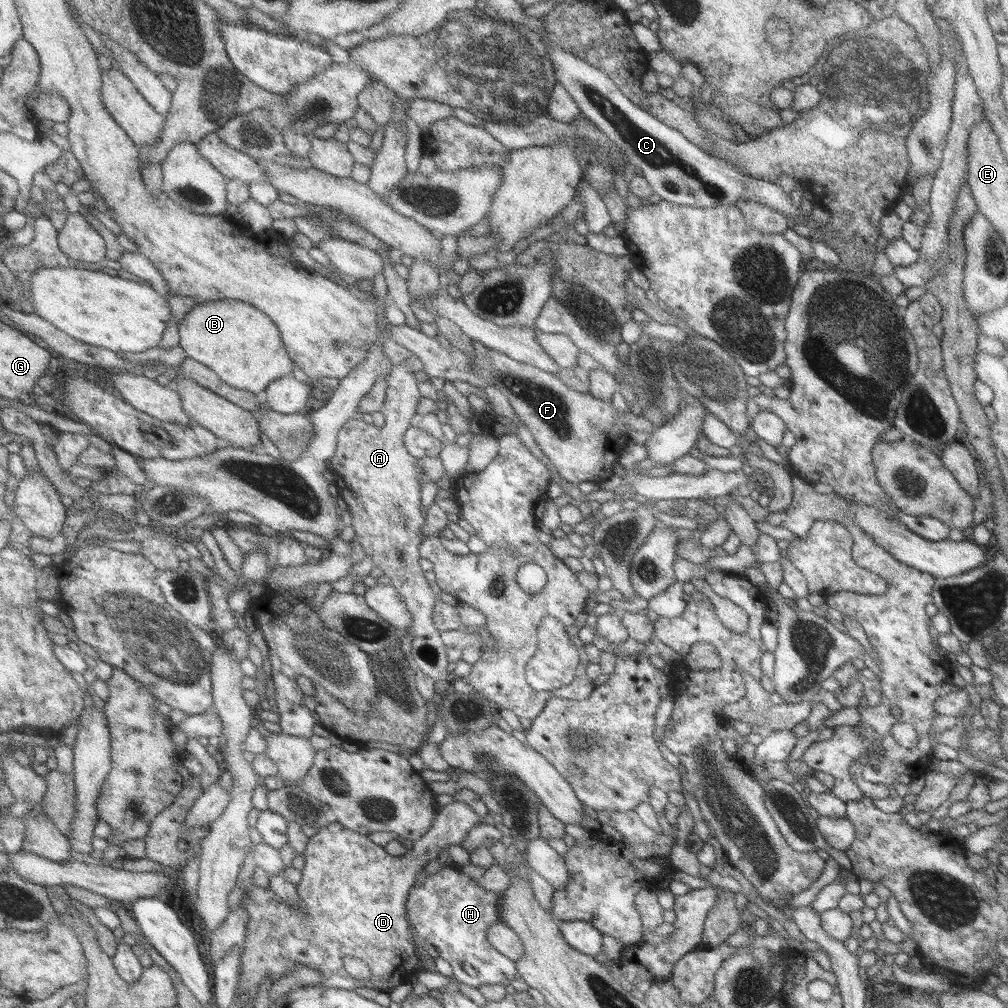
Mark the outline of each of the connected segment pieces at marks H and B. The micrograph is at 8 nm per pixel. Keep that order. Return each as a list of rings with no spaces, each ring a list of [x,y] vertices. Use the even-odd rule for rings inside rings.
[[[451,863],[436,874],[427,876],[425,882],[414,887],[406,902],[408,919],[419,940],[433,946],[439,952],[440,957],[449,962],[453,976],[457,981],[476,989],[483,984],[509,986],[509,982],[518,973],[516,962],[501,951],[496,950],[488,939],[490,926],[502,922],[502,914],[500,913],[501,894],[488,891],[476,880],[473,880],[471,876],[463,874],[459,868],[460,866]]]
[[[229,299],[195,304],[179,325],[179,336],[187,357],[208,366],[225,384],[260,397],[273,381],[289,376],[296,366],[273,319],[245,302]]]

